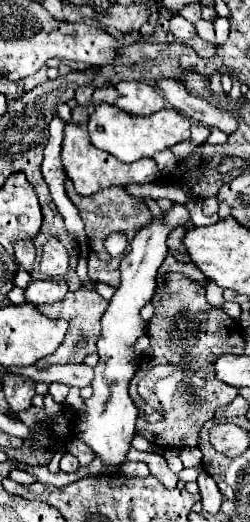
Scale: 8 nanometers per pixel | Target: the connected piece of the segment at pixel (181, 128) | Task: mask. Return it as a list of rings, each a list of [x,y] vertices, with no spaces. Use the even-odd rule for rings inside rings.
[[[100,104],[96,110],[90,114],[88,120],[88,132],[90,140],[96,148],[116,156],[122,162],[136,162],[140,158],[150,158],[154,152],[172,148],[178,142],[190,140],[190,120],[186,116],[180,116],[180,112],[172,108],[162,108],[154,112],[152,116],[130,116],[128,112],[120,110],[118,106],[110,104]]]

